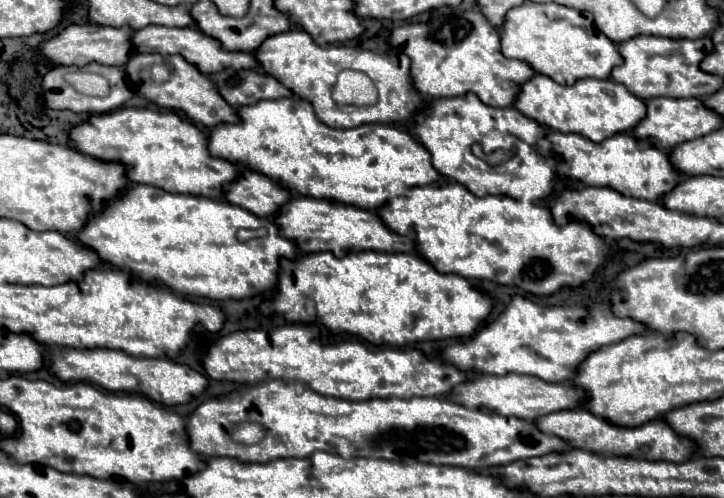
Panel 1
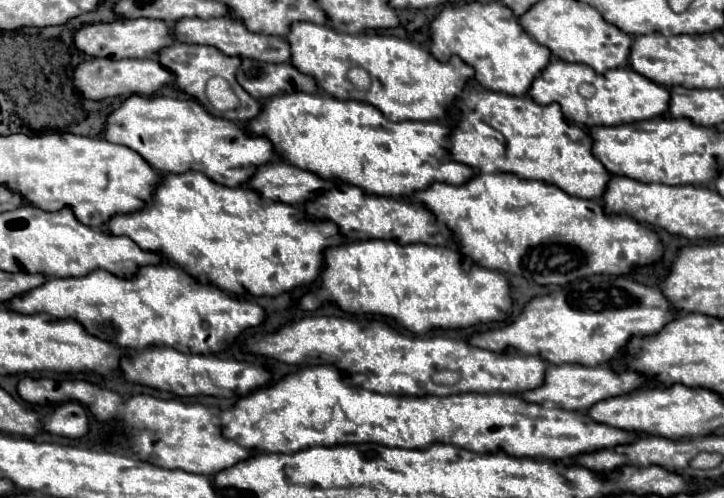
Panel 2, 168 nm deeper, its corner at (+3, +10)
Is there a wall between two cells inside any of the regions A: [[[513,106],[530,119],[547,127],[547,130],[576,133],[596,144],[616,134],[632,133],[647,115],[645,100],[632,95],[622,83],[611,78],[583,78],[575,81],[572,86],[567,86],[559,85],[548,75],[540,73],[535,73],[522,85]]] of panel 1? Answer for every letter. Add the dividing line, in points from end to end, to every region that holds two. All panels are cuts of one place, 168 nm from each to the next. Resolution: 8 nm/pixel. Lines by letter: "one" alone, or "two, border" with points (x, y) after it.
A: one

